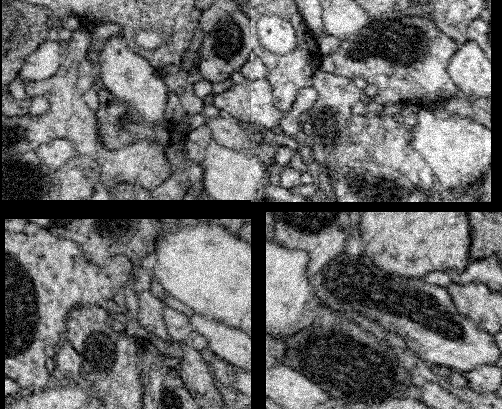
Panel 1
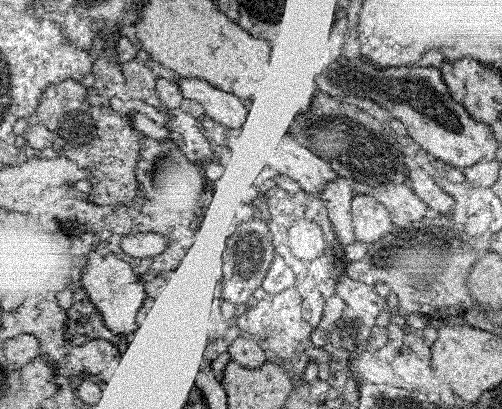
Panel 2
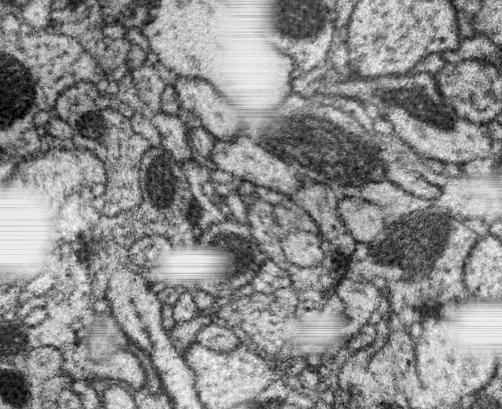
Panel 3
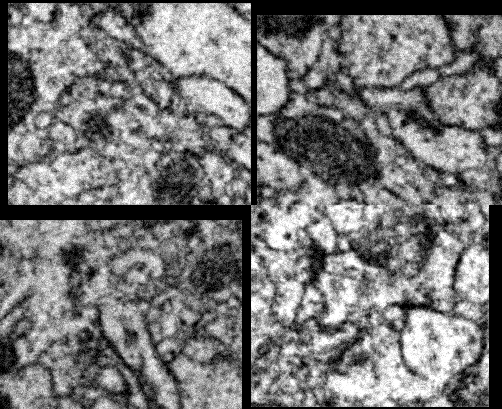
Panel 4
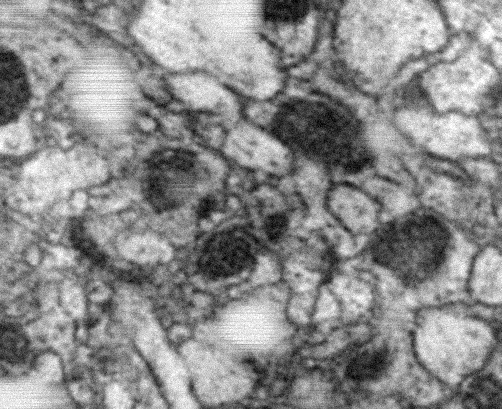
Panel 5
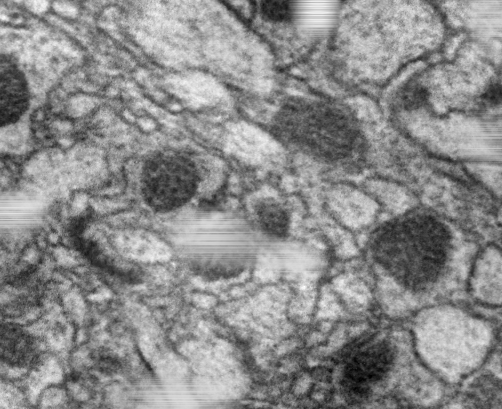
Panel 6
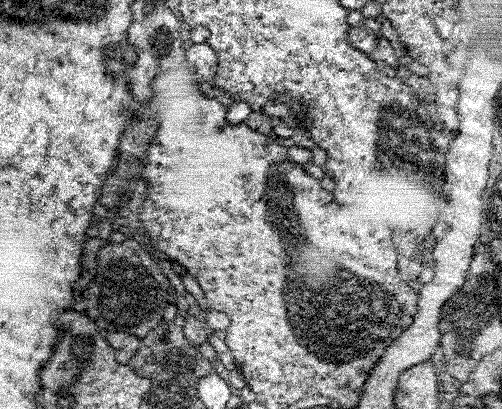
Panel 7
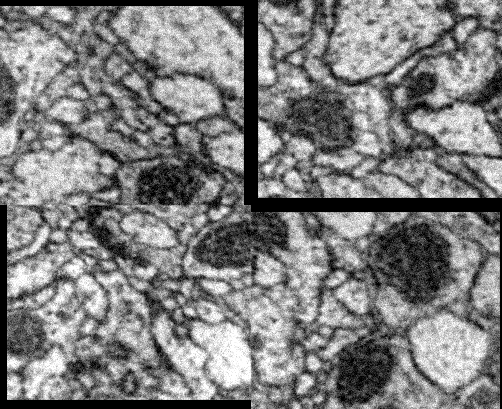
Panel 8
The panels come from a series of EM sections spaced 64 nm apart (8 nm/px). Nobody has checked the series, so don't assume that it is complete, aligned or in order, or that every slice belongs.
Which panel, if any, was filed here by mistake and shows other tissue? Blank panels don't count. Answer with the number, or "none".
7

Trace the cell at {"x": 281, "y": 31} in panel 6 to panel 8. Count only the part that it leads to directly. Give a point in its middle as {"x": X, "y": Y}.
{"x": 288, "y": 6}

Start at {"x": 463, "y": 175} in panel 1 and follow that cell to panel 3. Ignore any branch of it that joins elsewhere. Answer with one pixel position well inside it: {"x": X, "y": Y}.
{"x": 450, "y": 363}

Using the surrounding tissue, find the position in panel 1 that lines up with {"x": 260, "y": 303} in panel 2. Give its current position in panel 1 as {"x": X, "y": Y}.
{"x": 239, "y": 86}

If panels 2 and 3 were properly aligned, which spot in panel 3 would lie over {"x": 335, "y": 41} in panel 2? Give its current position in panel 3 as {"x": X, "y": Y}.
{"x": 324, "y": 45}

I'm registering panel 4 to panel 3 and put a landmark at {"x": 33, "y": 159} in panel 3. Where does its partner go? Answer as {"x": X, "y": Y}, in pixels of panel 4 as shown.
{"x": 33, "y": 166}

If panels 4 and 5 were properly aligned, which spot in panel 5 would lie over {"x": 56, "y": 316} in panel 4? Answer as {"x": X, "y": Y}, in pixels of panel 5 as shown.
{"x": 66, "y": 301}

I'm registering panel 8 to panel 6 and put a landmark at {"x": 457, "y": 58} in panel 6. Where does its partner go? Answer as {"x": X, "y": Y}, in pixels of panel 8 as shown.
{"x": 468, "y": 46}

